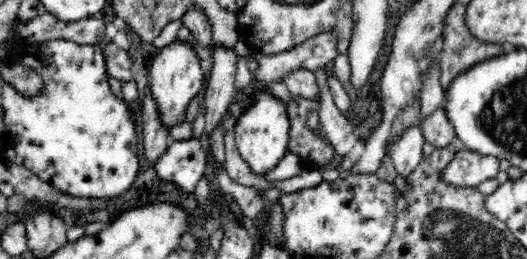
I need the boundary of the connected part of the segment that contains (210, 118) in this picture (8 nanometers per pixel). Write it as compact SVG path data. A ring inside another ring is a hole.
M215 48L211 64L212 74L205 91L205 126L198 137L200 147L206 156L212 148L214 131L218 128L234 96L234 76L237 76L236 55L234 49Z

